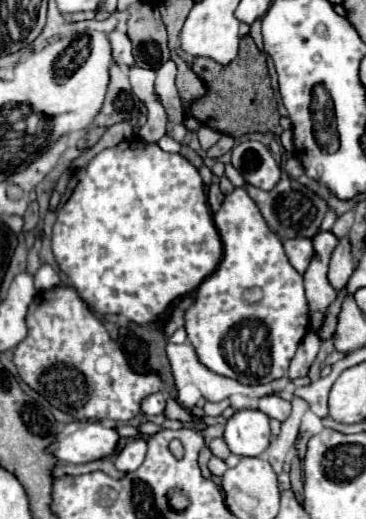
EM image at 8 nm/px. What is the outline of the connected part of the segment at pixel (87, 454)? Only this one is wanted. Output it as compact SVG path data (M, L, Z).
M73 421L57 433L49 451L63 463L91 463L111 457L121 437L115 427L89 421Z

